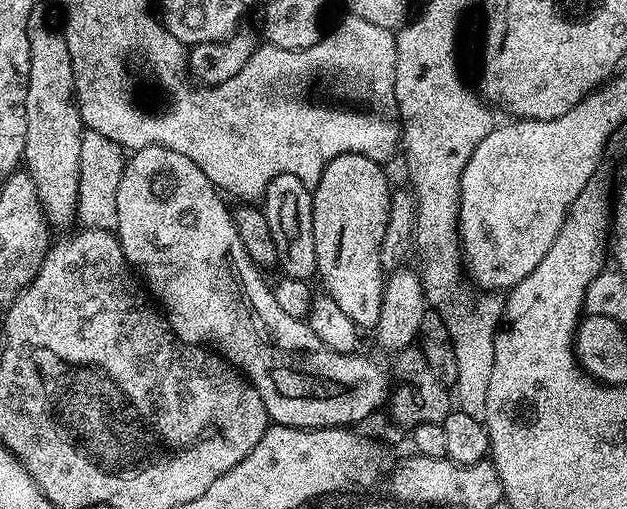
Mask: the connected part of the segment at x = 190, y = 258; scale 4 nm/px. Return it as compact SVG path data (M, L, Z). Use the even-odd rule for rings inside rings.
M149 146L138 148L126 161L117 187L118 222L115 233L119 237L119 244L128 263L136 269L141 268L144 285L148 288L150 295L160 304L164 315L167 317L167 324L177 334L179 340L185 341L186 344L209 347L227 360L228 363L238 368L261 395L267 415L274 423L284 424L290 428L346 428L357 425L363 418L368 418L369 414L380 411L389 396L388 369L386 372L377 359L365 354L361 355L361 352L346 354L329 350L304 319L297 320L281 309L274 298L270 285L263 280L262 271L249 258L244 243L241 242L240 235L237 234L231 216L232 211L230 207L225 206L222 199L224 200L224 197L215 185L209 182L199 166L194 165L189 158L182 156L182 154L169 150L168 147Z

